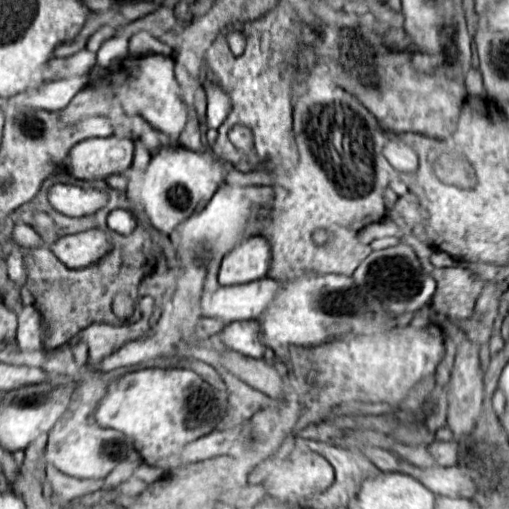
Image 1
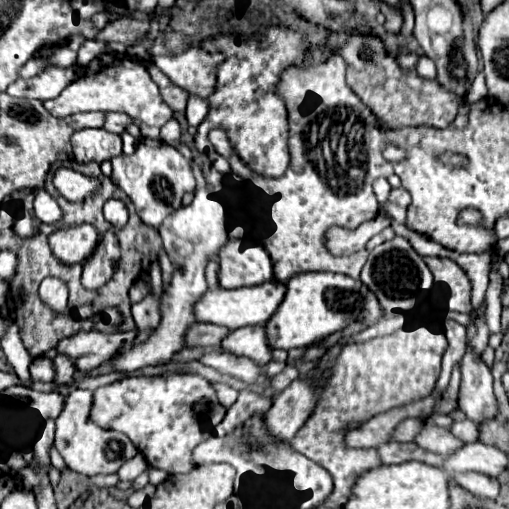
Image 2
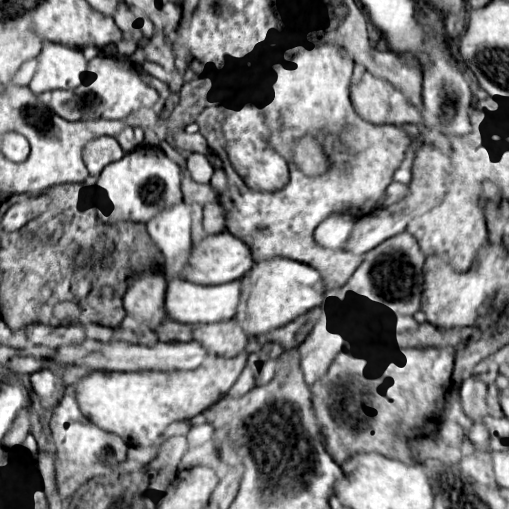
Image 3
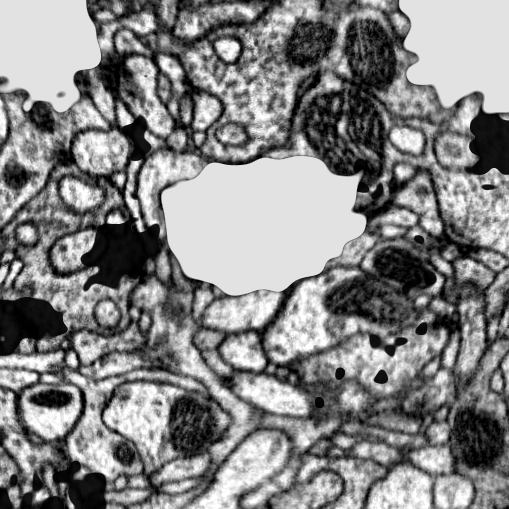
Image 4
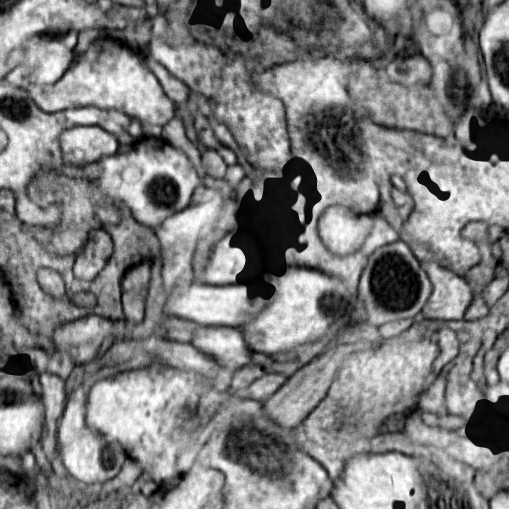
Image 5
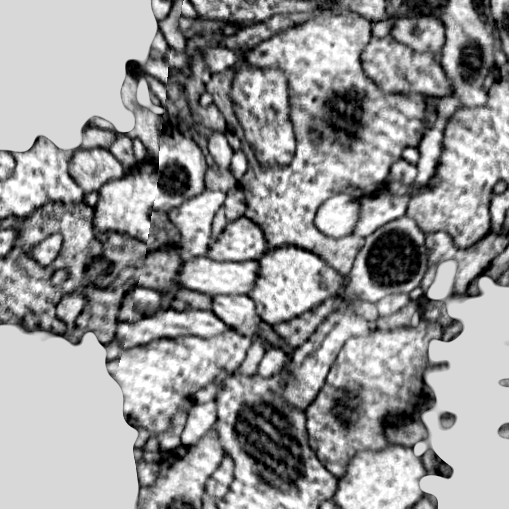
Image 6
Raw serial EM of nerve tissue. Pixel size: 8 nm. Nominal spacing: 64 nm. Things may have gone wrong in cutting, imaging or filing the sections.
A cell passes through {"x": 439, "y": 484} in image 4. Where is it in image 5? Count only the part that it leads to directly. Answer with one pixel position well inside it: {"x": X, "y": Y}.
{"x": 457, "y": 470}

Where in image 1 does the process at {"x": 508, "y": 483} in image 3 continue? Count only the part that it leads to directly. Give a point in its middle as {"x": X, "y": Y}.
{"x": 447, "y": 481}

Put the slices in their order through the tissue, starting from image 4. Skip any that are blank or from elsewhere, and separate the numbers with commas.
4, 1, 2, 5, 6, 3

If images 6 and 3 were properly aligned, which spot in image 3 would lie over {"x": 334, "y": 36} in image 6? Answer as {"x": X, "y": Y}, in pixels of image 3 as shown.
{"x": 322, "y": 65}

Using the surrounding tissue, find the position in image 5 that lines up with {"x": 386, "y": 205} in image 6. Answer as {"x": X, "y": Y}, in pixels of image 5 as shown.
{"x": 382, "y": 226}

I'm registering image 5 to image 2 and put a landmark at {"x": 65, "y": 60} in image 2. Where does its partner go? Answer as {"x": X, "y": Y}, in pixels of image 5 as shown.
{"x": 64, "y": 46}

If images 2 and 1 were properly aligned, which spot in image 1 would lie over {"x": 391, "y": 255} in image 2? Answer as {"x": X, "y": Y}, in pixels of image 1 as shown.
{"x": 392, "y": 261}

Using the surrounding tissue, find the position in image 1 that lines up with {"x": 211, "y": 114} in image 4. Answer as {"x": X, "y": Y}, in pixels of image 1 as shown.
{"x": 223, "y": 111}

